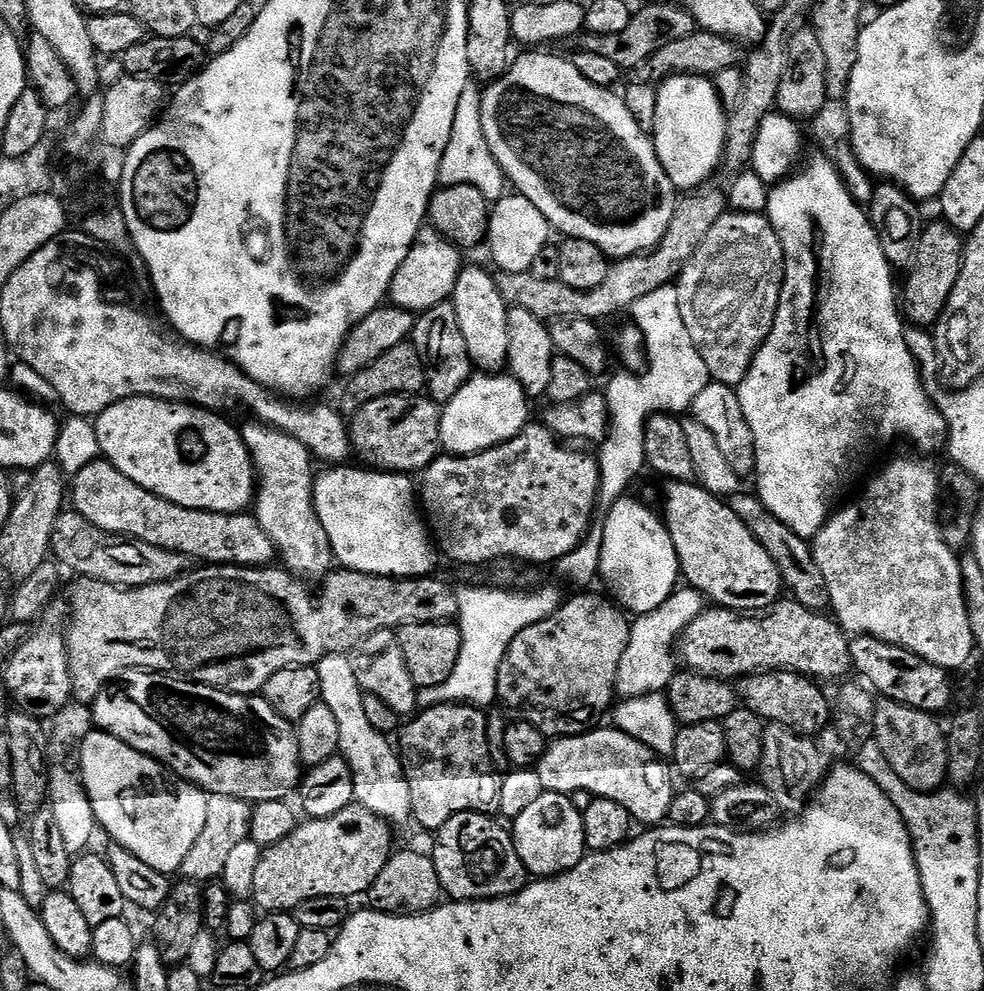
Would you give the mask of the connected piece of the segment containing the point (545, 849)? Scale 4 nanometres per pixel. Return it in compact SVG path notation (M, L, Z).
M544 791L527 810L513 819L510 831L518 850L518 858L536 878L559 876L570 869L587 853L583 813L574 810L570 798L563 792Z

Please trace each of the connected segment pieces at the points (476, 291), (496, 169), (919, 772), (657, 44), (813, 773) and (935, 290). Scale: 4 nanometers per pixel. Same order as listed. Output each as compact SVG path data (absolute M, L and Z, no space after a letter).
M461 267L450 302L458 314L458 330L462 330L462 339L466 341L466 350L470 354L473 365L481 373L503 373L510 350L508 329L510 306L498 290L495 275L491 271L488 273L484 268Z
M469 82L466 90L462 90L462 98L458 98L458 111L454 114L454 130L450 130L450 142L446 142L446 150L442 154L438 181L446 188L474 186L482 190L482 194L490 202L496 202L505 195L504 171L498 166L490 150L490 142L486 142L486 130L482 130L482 88L479 83Z
M879 697L875 706L873 740L898 778L920 793L937 792L947 781L948 752L945 731L931 713Z
M674 2L668 4L648 4L645 8L637 7L632 13L630 26L619 34L594 34L588 32L579 37L579 47L590 54L602 54L614 66L627 70L638 66L638 62L646 62L654 50L668 45L670 42L678 42L680 38L690 38L692 32L697 31L696 19L684 8L680 8Z
M768 724L764 729L762 762L758 769L759 779L780 807L781 813L800 814L808 807L814 793L824 783L826 767L824 756L815 739L800 735L781 724Z
M943 222L929 223L923 229L916 259L906 272L908 281L902 284L902 312L909 325L928 330L940 321L946 302L954 290L954 282L958 282L958 274L964 265L965 243L961 233Z

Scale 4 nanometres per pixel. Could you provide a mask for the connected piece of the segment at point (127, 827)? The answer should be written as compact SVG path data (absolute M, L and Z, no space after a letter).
M93 730L86 734L78 745L79 752L78 776L92 803L95 823L108 831L107 839L120 844L154 870L165 874L179 873L186 854L193 849L194 842L206 823L207 795L204 789L188 783L183 778L173 778L160 761L152 759L151 756L143 756L138 750L134 750L129 744L114 738L108 732Z

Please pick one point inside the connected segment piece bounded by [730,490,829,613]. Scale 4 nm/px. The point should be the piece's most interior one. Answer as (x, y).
(793, 555)

